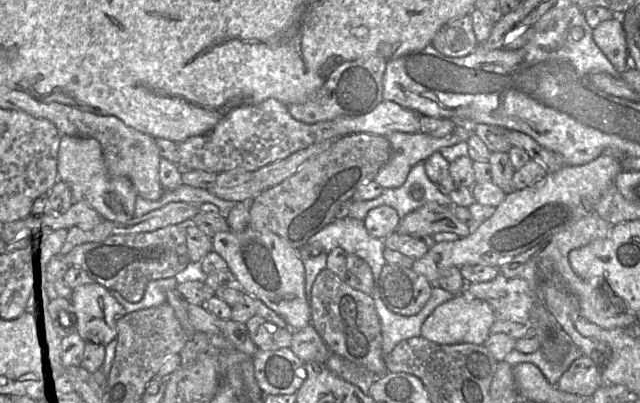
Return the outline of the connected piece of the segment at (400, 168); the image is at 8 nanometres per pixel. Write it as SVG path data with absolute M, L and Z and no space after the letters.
M457 126L455 131L442 138L435 138L422 133L393 132L386 136L391 146L389 161L379 170L374 182L384 189L402 186L412 168L424 162L442 148L451 147L460 142L467 142L473 135L472 126Z

